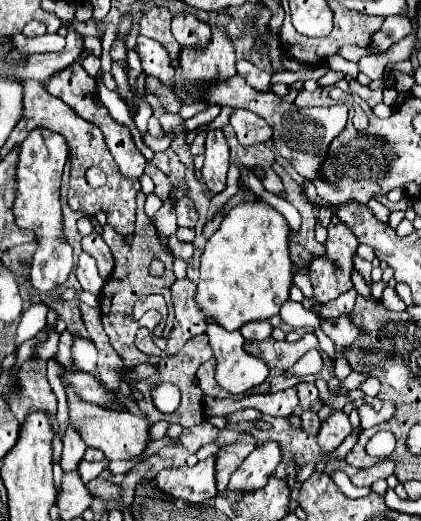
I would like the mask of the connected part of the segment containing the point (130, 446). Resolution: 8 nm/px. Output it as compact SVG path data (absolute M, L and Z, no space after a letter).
M65 388L65 392L69 402L69 420L87 446L99 448L109 460L131 460L143 454L147 446L147 430L149 430L149 422L143 416L135 416L131 412L105 410L93 402L79 400L79 396L71 392L71 388Z

